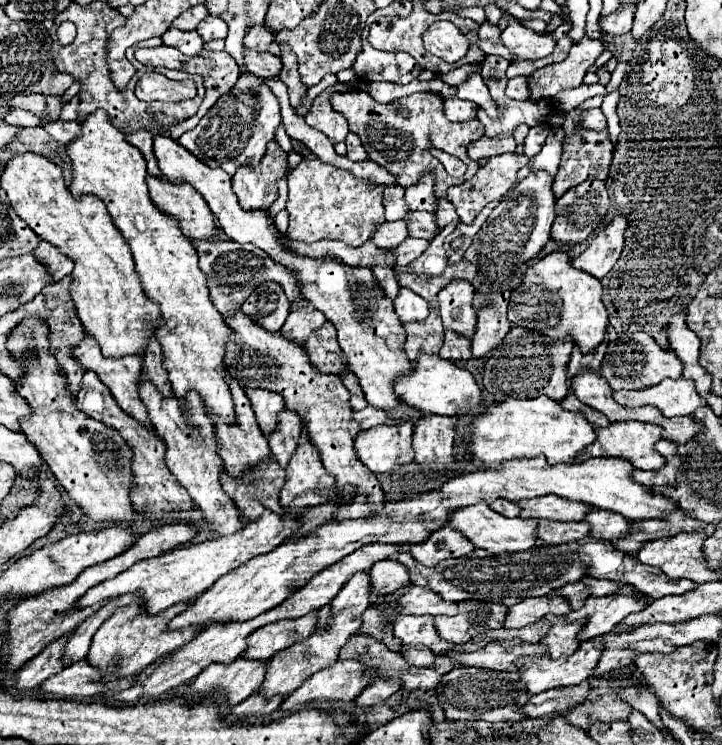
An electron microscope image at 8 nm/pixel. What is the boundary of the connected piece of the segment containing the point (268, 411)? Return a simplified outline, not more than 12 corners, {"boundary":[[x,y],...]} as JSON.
{"boundary":[[246,390],[264,436],[278,426],[284,410],[280,394]]}

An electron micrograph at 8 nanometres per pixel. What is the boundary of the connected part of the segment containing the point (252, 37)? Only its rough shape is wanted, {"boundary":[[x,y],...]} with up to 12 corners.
{"boundary":[[262,26],[250,28],[246,48],[266,52],[274,34]]}

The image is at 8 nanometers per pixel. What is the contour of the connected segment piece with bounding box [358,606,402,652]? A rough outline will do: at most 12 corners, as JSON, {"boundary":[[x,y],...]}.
{"boundary":[[378,606],[362,614],[358,632],[376,636],[388,650],[400,652],[392,624]]}

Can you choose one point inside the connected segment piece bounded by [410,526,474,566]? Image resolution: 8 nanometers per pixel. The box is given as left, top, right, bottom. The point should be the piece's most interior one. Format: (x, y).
(446, 543)

